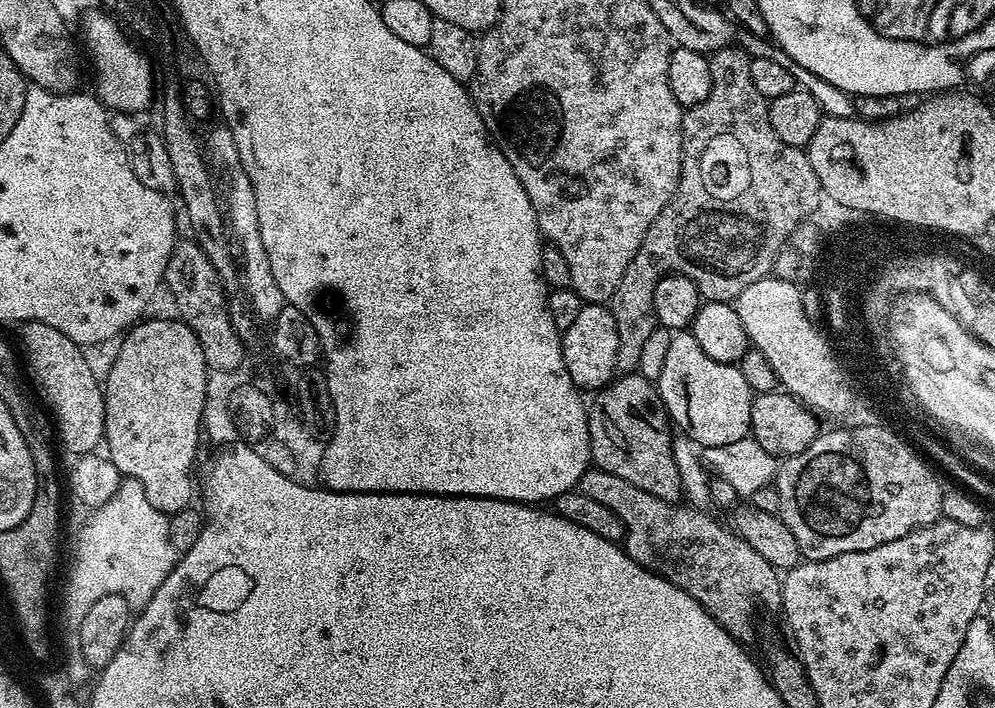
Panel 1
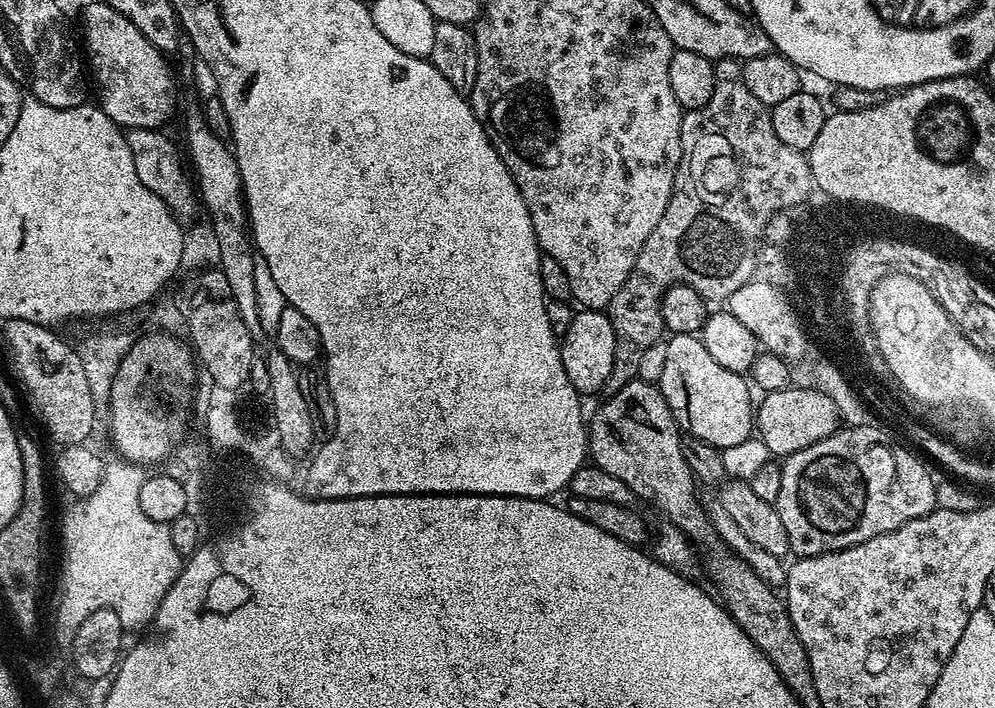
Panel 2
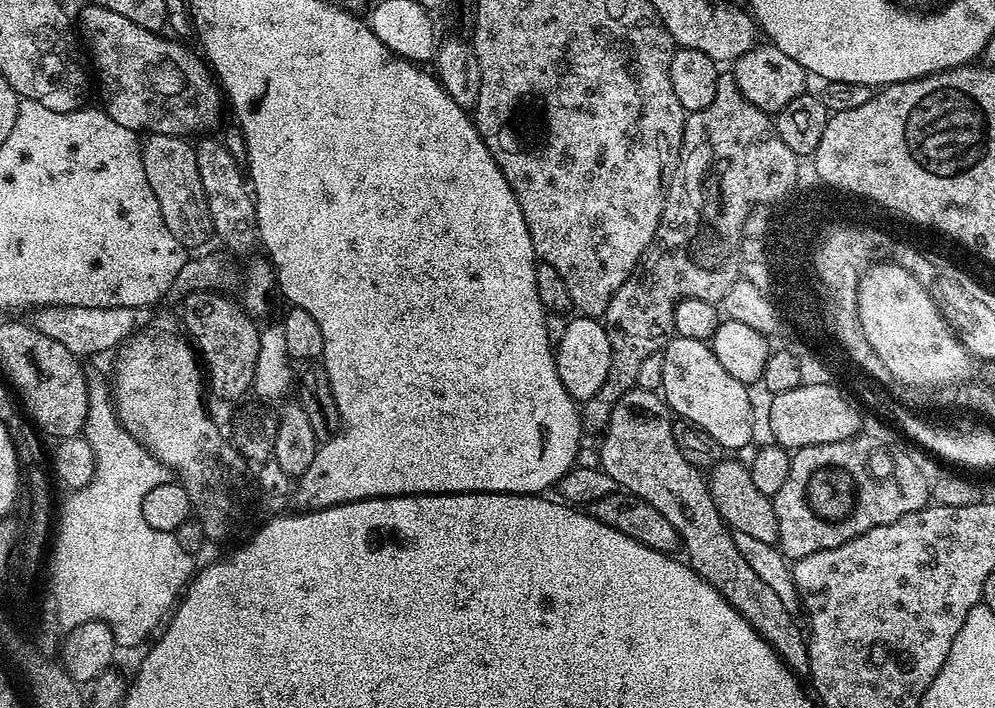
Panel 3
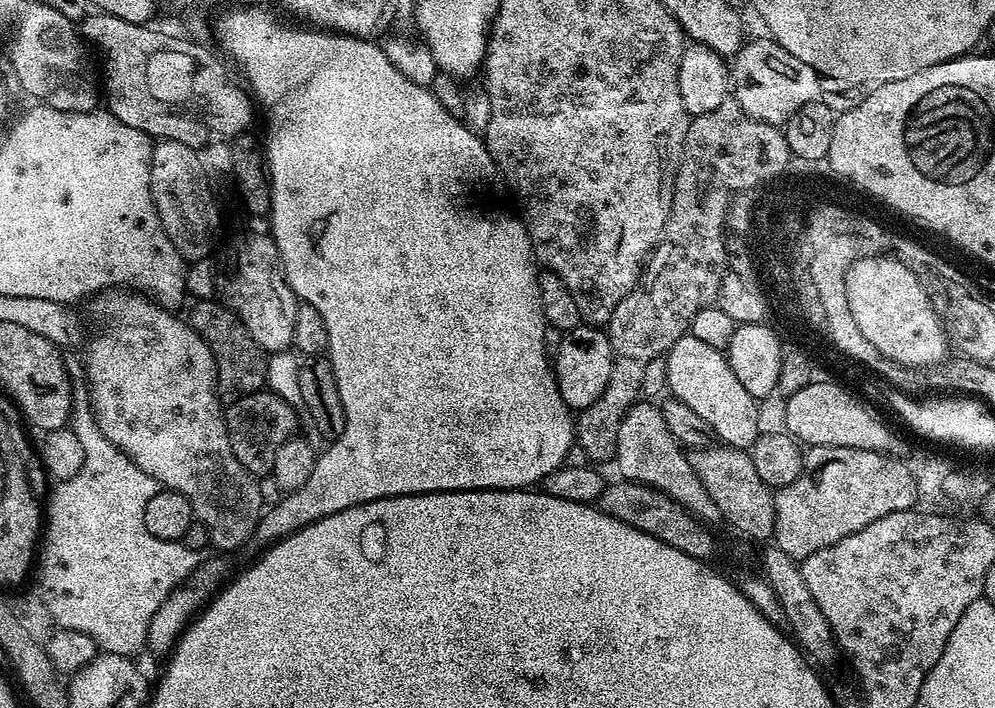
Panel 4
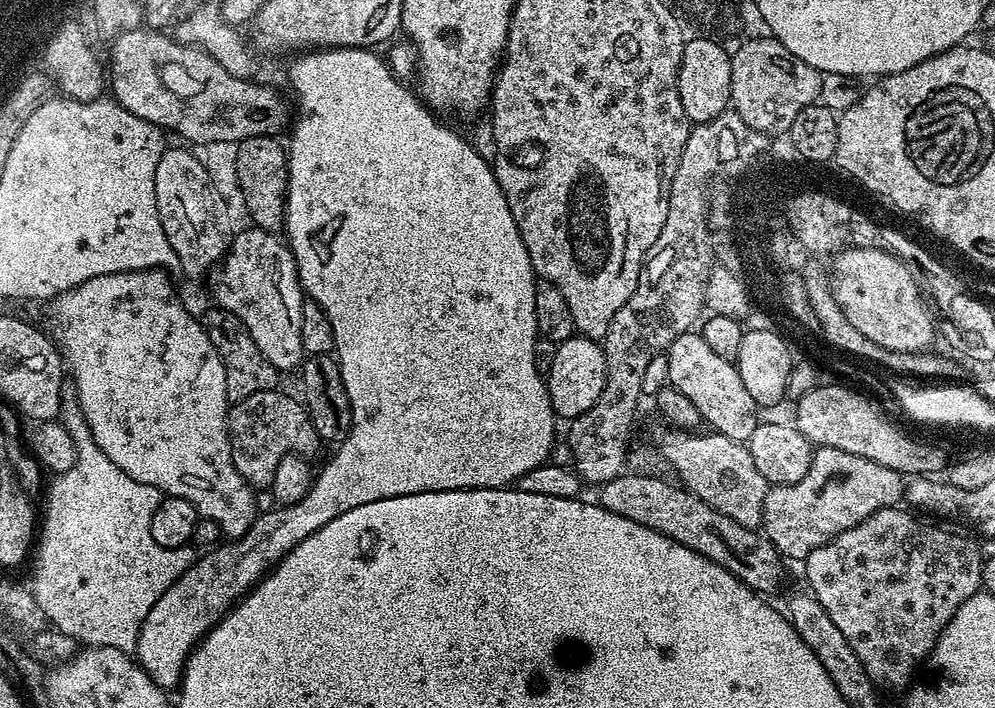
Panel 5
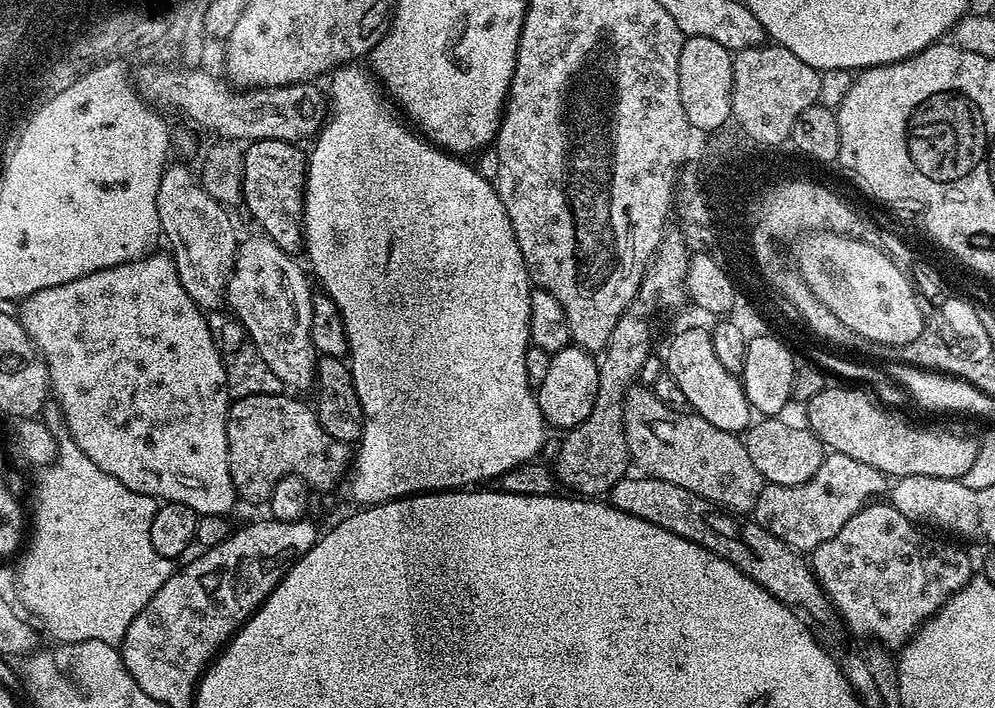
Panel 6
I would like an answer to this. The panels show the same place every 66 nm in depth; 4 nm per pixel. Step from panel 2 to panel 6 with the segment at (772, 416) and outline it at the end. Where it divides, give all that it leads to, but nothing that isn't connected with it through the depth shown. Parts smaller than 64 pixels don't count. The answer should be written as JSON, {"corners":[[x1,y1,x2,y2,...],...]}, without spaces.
{"corners":[[825,386,814,398,806,401,807,427,821,440,825,449,858,458,866,466,884,473,888,478,906,475,930,475,933,478,963,478,974,466,977,441,956,432,935,432,932,428,915,428,907,424,895,411,877,402,860,386,832,388]]}

